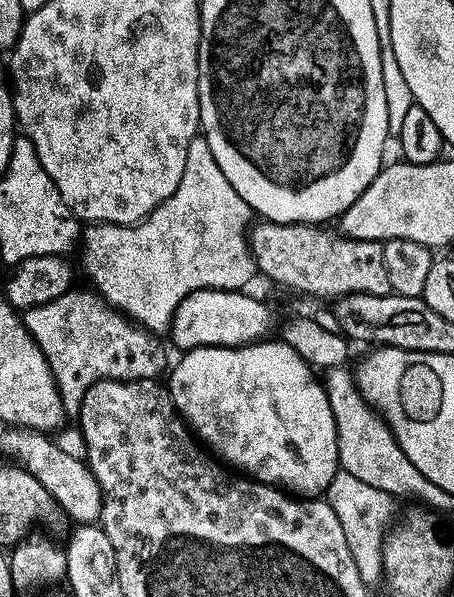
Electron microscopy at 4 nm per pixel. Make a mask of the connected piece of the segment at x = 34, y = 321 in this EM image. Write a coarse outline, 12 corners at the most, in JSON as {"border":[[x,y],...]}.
{"border":[[93,291],[25,313],[67,415],[155,381],[159,342]]}

